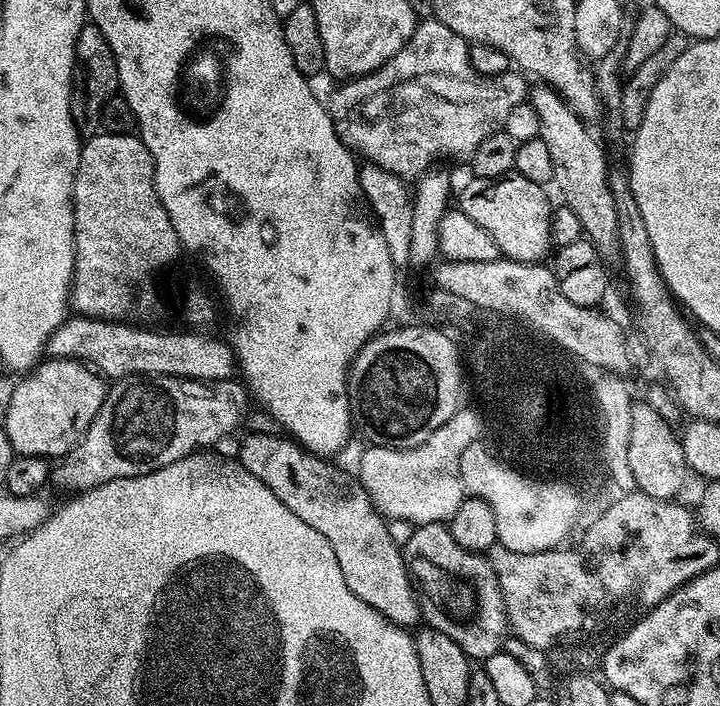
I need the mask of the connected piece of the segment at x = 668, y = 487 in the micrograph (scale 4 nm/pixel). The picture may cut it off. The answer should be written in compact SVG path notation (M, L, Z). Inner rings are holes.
M636 402L632 406L633 422L630 437L630 469L634 482L642 494L659 500L676 500L690 477L690 469L676 434L672 434L669 421L664 420L647 402Z

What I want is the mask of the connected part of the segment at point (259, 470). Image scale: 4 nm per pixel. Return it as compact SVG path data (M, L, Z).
M251 433L245 435L245 440L240 444L240 465L243 471L249 472L258 482L262 482L280 499L291 512L298 514L306 526L314 526L326 542L334 550L334 558L338 558L338 566L342 570L342 578L346 578L346 586L370 606L397 627L405 630L411 629L411 624L419 625L422 620L420 601L414 581L408 574L408 567L404 564L404 553L401 545L396 544L392 532L388 529L389 521L382 515L380 509L372 504L368 492L360 484L355 475L347 476L340 468L335 468L332 462L321 458L301 446L295 439L281 434Z

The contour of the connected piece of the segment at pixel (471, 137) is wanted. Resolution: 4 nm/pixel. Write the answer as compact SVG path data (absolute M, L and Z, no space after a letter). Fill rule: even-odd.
M435 18L421 19L419 23L417 23L414 34L406 42L406 46L402 46L402 50L398 50L398 54L394 54L394 58L390 58L376 72L371 72L365 76L358 76L341 83L344 85L333 94L332 101L330 99L327 101L326 107L332 119L332 125L336 128L338 138L344 145L352 149L355 153L358 153L361 157L364 155L367 161L378 164L401 178L409 178L408 176L412 176L411 178L419 177L421 173L431 165L428 163L430 163L435 156L450 154L452 156L464 156L464 158L471 157L472 152L478 150L478 145L482 143L482 138L486 138L492 132L501 131L506 122L506 118L510 114L510 110L514 106L525 103L526 97L530 92L530 84L527 84L526 81L528 80L516 70L507 73L506 81L508 80L508 88L503 88L503 86L500 85L501 81L499 79L491 76L480 76L478 70L474 70L474 66L470 62L468 46L469 41L464 40L456 34L454 30L450 30L449 26L444 25L442 21Z

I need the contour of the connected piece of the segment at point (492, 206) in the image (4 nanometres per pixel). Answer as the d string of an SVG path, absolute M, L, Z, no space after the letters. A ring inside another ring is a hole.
M514 170L495 180L478 176L469 181L469 184L460 192L459 211L464 212L466 218L474 218L474 222L478 222L478 226L482 226L482 230L486 230L486 234L490 234L494 242L498 242L501 253L507 259L539 261L543 257L540 255L546 250L549 251L550 248L548 234L553 205L548 204L548 196L544 193L547 191L541 185L530 182L530 178L522 178Z

